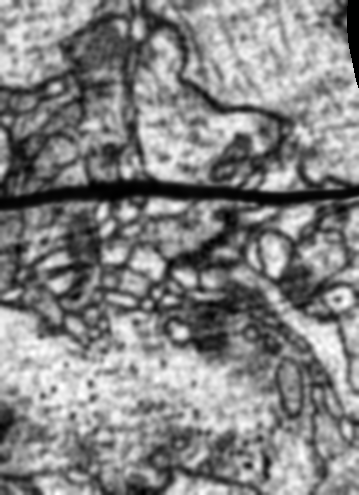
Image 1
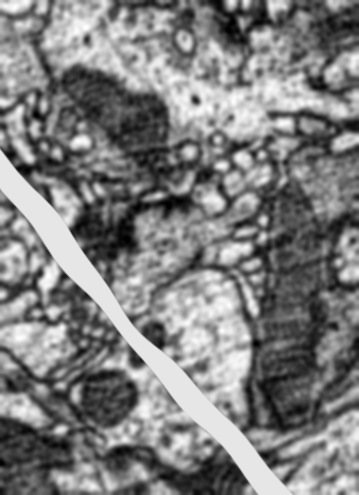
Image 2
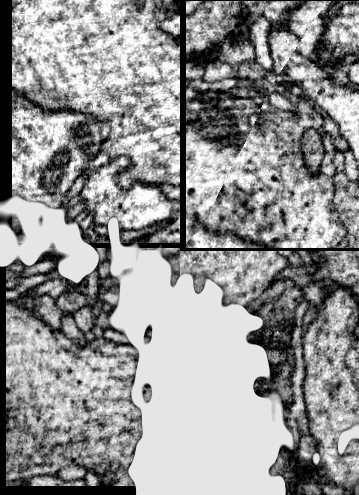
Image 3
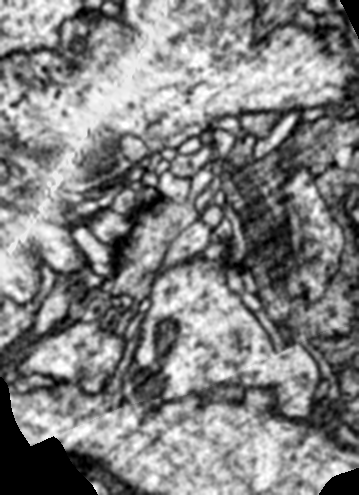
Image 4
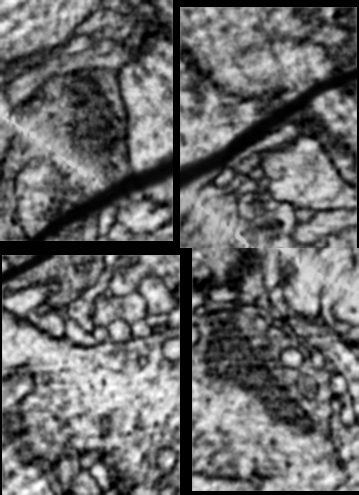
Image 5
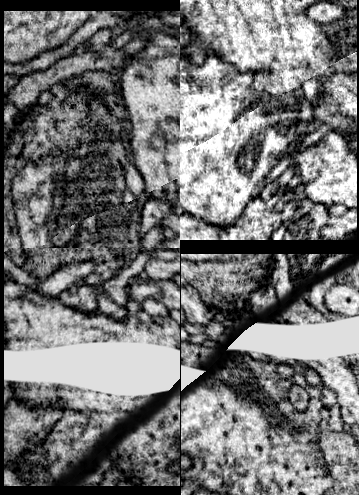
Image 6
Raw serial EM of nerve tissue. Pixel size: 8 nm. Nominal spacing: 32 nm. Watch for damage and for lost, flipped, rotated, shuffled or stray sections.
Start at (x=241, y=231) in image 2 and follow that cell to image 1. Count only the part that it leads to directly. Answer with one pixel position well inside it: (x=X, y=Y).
(x=123, y=210)

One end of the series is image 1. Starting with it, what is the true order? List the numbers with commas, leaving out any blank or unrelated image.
1, 3, 4, 6, 5, 2

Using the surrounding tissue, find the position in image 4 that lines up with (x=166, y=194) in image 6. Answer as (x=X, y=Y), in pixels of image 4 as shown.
(x=237, y=275)

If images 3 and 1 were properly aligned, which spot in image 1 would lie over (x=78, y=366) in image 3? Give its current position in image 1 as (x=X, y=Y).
(x=82, y=367)

